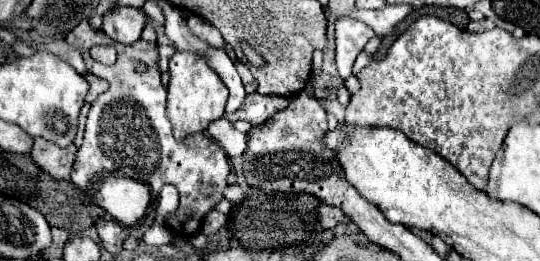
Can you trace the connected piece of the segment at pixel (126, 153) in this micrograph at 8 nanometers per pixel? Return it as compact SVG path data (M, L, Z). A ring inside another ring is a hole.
M87 20L75 26L67 34L67 44L75 46L91 74L109 82L109 90L101 94L87 116L85 140L77 150L71 180L77 188L85 190L85 184L103 172L121 172L129 178L149 184L153 200L165 184L173 184L179 190L179 208L167 216L167 226L179 236L191 236L201 228L201 222L209 210L223 198L225 178L229 176L229 160L221 146L217 146L205 134L191 134L183 142L177 142L167 118L167 88L161 84L161 72L157 66L157 44L137 40L133 44L119 44L111 40L103 30L91 28ZM95 44L109 44L117 50L117 62L103 66L89 56L89 48Z

